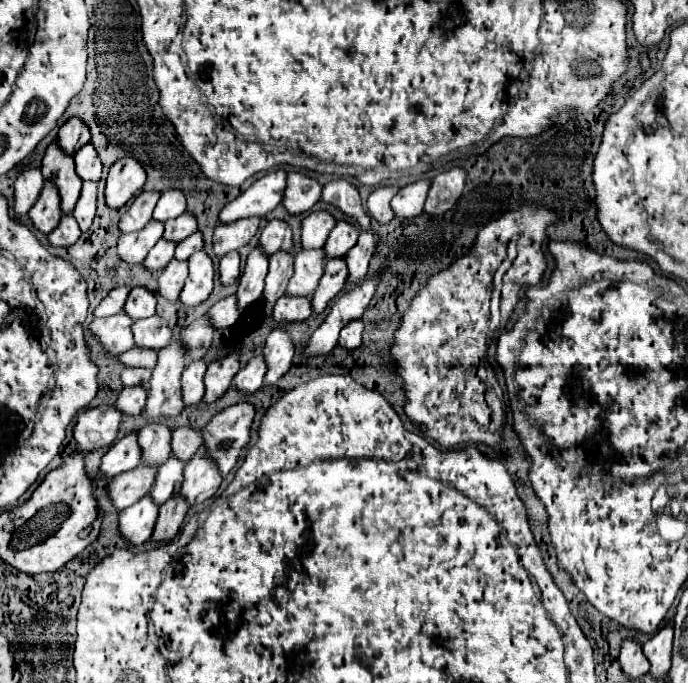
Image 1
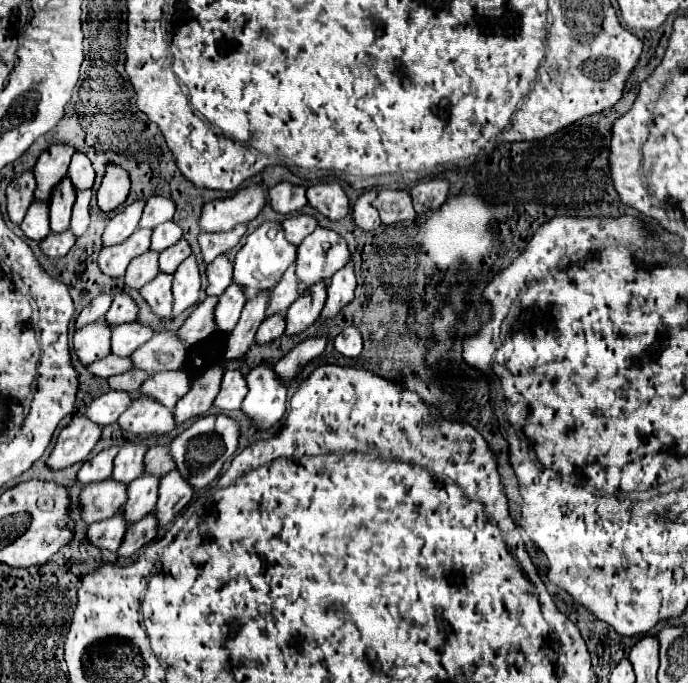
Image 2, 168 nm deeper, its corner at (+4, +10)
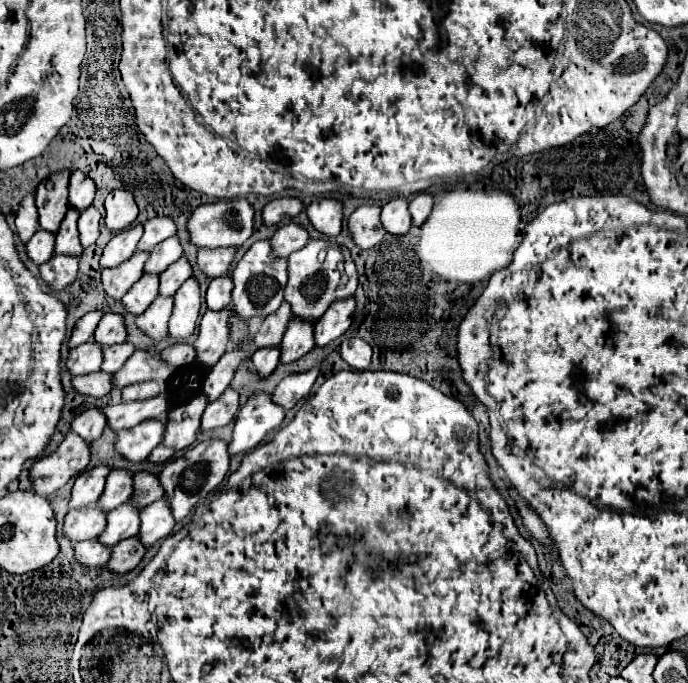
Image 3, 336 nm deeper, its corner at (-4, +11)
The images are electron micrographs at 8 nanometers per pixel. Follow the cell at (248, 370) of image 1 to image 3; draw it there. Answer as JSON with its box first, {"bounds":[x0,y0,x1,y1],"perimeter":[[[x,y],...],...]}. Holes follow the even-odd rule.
{"bounds":[200,388,238,432],"perimeter":[[[228,388],[220,400],[216,400],[214,404],[208,404],[200,422],[200,430],[208,432],[214,428],[222,428],[226,426],[238,412],[238,392]]]}

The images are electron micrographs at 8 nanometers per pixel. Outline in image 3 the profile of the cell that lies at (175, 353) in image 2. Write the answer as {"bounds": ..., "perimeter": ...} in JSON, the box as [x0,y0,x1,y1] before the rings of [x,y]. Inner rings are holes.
{"bounds":[112,350,172,388],"perimeter":[[[136,350],[130,360],[112,376],[114,388],[124,388],[130,384],[146,382],[146,380],[168,380],[172,376],[172,368],[164,364],[158,354],[150,354],[146,350]]]}

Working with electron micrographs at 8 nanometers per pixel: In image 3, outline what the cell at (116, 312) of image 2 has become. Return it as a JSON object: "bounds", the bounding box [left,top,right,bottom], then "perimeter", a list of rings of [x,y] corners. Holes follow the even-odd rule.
{"bounds":[94,314,126,346],"perimeter":[[[104,314],[94,332],[94,342],[100,346],[112,346],[112,344],[122,344],[124,340],[126,340],[126,328],[122,316]]]}

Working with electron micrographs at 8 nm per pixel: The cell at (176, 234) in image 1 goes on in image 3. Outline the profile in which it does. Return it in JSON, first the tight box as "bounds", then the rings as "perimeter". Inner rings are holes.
{"bounds":[144,236,182,276],"perimeter":[[[172,236],[172,238],[164,240],[162,244],[158,244],[150,252],[150,256],[144,264],[144,274],[158,274],[160,276],[168,266],[172,266],[180,258],[182,258],[182,246],[180,246],[178,238]]]}

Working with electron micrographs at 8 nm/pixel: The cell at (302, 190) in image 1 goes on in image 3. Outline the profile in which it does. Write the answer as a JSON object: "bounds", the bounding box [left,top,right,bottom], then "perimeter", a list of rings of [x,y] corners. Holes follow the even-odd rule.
{"bounds":[262,198,304,226],"perimeter":[[[274,198],[262,208],[262,220],[266,226],[276,226],[300,214],[304,204],[298,198]]]}

